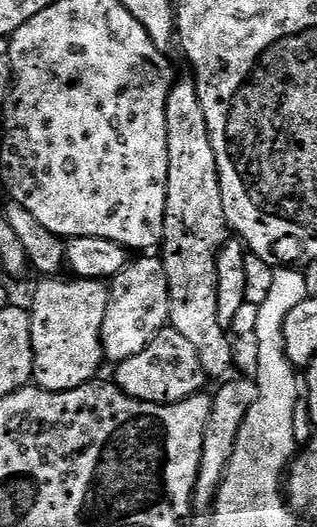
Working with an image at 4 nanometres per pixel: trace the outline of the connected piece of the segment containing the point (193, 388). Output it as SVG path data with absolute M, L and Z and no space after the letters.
M171 328L159 330L150 340L150 344L146 344L146 348L138 352L138 356L130 356L125 362L119 363L115 370L115 385L120 387L121 392L139 402L169 406L205 389L203 386L206 375L193 346Z

